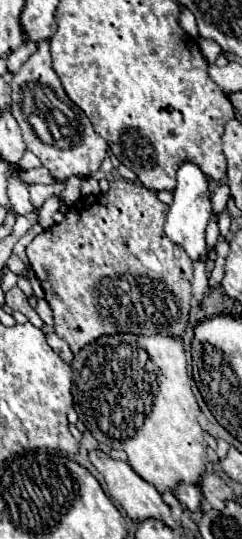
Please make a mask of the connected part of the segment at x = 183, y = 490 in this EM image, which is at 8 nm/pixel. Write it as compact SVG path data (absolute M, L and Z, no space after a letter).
M178 484L178 488L174 490L176 498L190 510L190 512L198 512L200 510L200 492L196 486L190 486L190 484Z

